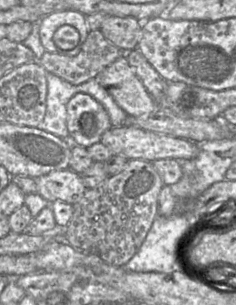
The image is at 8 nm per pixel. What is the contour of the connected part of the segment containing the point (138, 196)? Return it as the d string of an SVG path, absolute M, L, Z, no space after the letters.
M129 160L125 168L94 188L87 188L63 229L64 241L78 251L98 255L103 261L123 267L139 250L158 215L158 198L164 186L153 163Z

